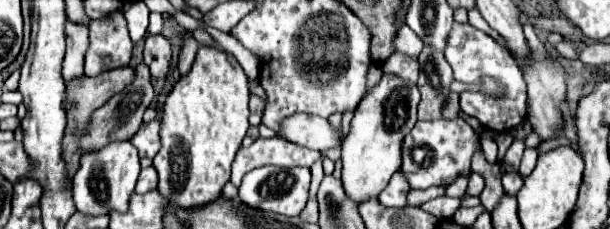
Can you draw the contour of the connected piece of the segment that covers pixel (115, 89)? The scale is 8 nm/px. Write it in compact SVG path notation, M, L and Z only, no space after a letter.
M122 67L122 69L110 69L106 73L100 73L98 77L78 77L78 81L68 81L66 85L66 101L70 101L70 105L74 105L74 109L66 109L68 115L68 125L66 125L66 137L62 139L62 157L66 161L66 173L72 175L78 171L80 167L80 153L78 153L78 137L82 137L82 133L86 131L86 125L90 125L90 113L94 109L98 109L102 103L106 103L112 95L120 93L130 81L134 79L134 71L132 67Z

